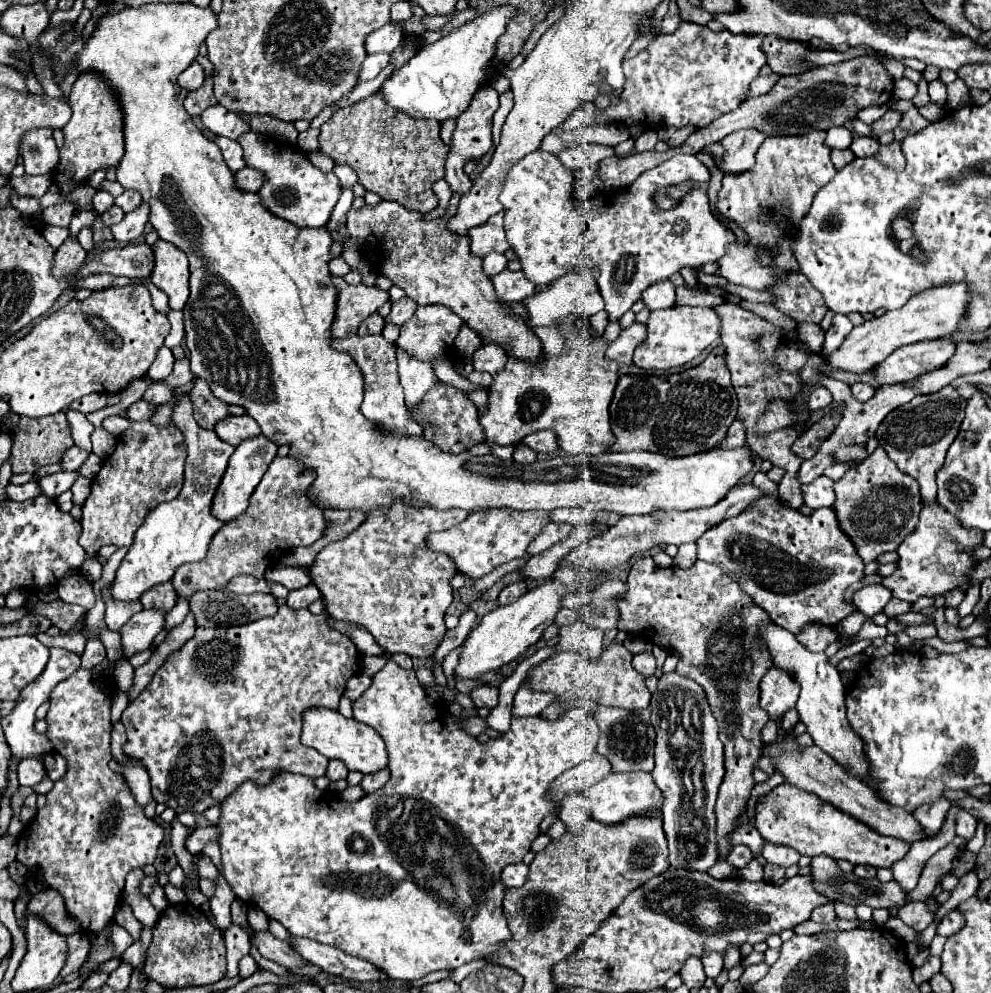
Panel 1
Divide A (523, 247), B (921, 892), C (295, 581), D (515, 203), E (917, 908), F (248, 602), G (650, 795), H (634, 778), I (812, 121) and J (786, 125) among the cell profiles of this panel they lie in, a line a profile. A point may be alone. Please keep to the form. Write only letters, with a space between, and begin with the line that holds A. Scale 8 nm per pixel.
A D
B
C
E
F
G H
I J

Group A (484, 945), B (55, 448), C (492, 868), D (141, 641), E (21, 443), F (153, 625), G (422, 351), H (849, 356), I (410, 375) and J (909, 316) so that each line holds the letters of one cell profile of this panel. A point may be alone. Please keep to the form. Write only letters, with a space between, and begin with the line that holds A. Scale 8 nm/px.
A C
B E
D F
G
H J
I

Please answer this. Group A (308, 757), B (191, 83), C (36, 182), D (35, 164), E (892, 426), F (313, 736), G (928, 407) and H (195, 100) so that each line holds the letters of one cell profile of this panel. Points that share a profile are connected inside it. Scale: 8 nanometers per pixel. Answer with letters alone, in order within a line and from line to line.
A
B
C
D
E G
F
H

